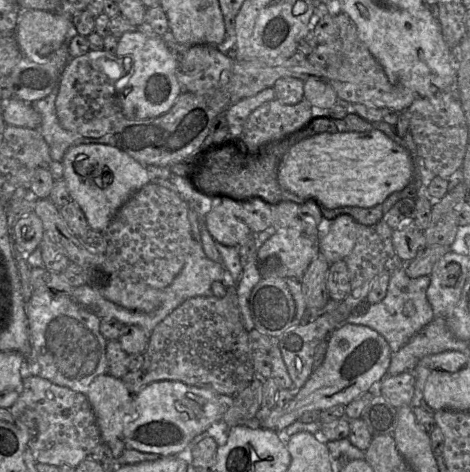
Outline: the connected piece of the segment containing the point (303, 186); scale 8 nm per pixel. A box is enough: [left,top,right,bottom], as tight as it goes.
[277,130,414,209]

